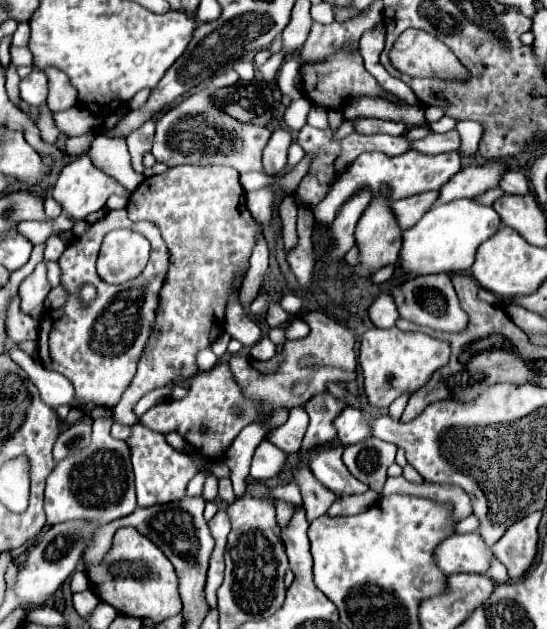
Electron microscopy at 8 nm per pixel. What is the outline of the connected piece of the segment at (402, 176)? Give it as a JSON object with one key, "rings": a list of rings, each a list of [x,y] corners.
{"rings":[[[407,150],[401,156],[387,156],[383,152],[365,152],[361,154],[333,184],[331,194],[327,194],[327,198],[321,201],[313,208],[315,219],[319,222],[327,222],[332,224],[335,218],[335,212],[339,210],[339,206],[353,194],[367,186],[371,188],[375,194],[379,192],[381,184],[387,184],[391,188],[391,200],[399,200],[399,198],[407,198],[407,196],[415,196],[427,190],[439,190],[445,182],[449,182],[457,172],[461,170],[461,158],[457,152],[445,152],[445,154],[421,154],[417,150]]]}

